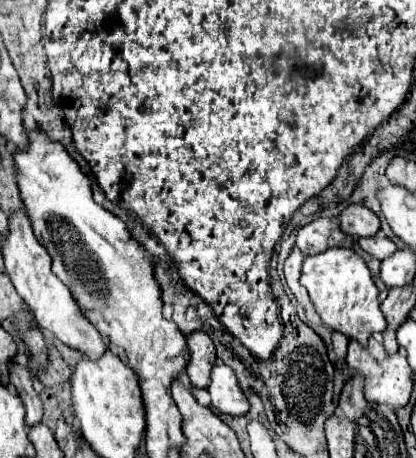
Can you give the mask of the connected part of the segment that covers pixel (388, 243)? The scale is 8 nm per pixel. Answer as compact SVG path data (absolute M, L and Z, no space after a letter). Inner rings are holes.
M381 233L375 235L375 237L361 237L361 239L357 239L357 243L359 243L359 247L363 251L377 257L379 261L383 261L385 257L389 257L391 253L397 251L397 245L391 239L387 239L385 235L381 235Z

